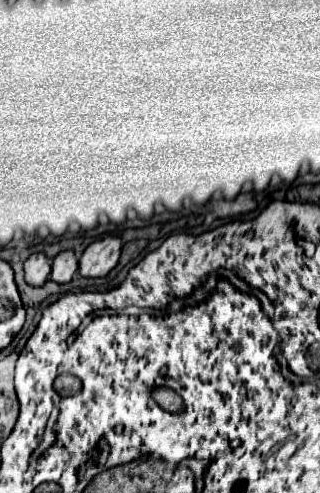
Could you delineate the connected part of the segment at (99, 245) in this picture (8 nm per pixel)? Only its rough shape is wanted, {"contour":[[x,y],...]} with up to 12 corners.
{"contour":[[122,239],[90,243],[80,257],[82,277],[106,277],[118,265]]}

